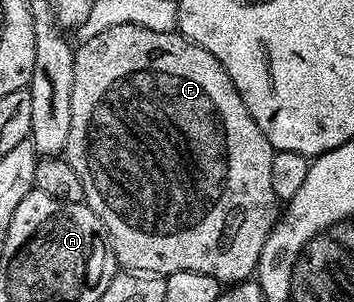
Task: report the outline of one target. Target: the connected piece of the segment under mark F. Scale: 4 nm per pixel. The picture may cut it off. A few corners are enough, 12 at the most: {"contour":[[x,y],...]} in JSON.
{"contour":[[177,30],[74,52],[119,268],[257,272],[273,145]]}

